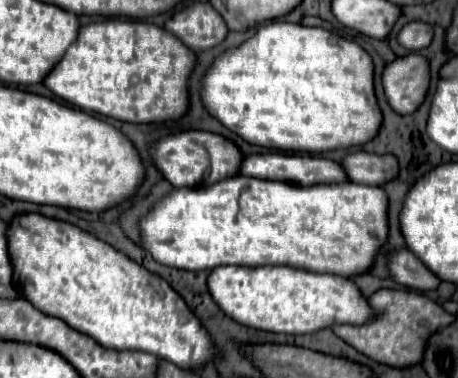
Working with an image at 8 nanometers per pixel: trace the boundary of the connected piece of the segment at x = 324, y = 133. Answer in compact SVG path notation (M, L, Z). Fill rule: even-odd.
M269 22L243 44L221 52L201 80L205 110L249 144L289 152L325 152L369 142L381 122L373 92L371 56L333 32L291 22Z

